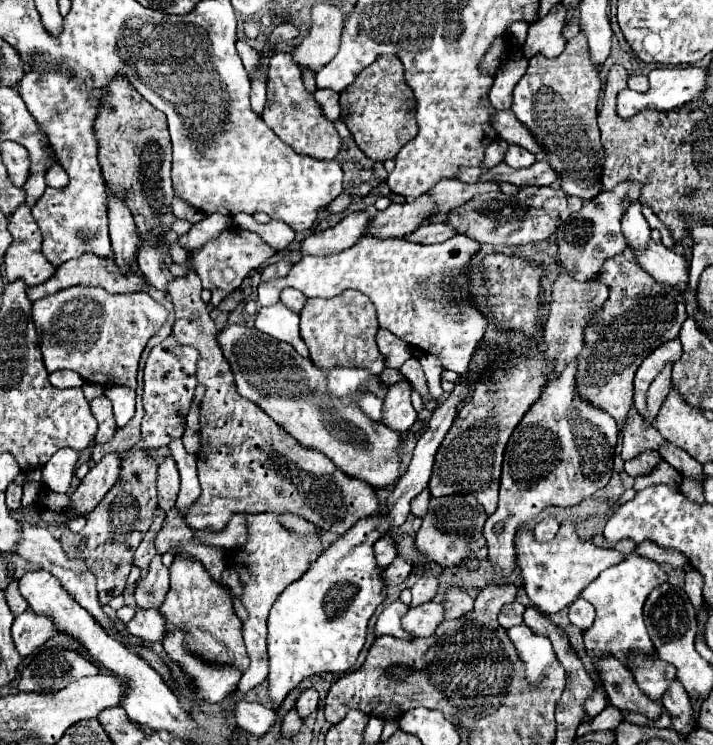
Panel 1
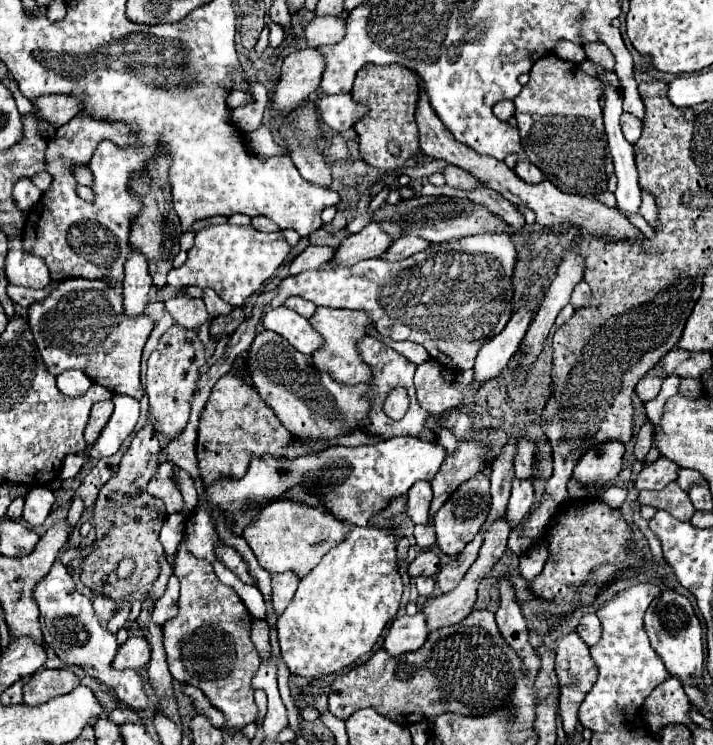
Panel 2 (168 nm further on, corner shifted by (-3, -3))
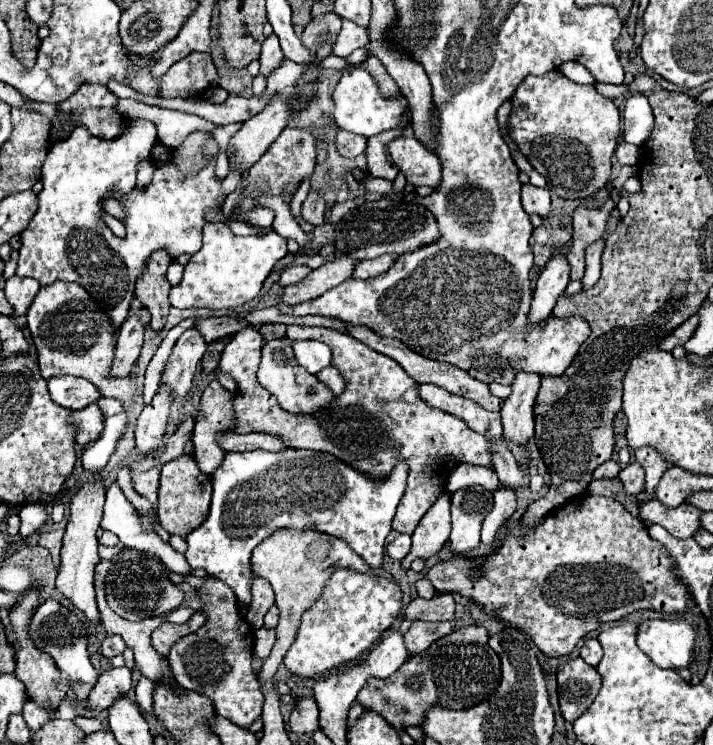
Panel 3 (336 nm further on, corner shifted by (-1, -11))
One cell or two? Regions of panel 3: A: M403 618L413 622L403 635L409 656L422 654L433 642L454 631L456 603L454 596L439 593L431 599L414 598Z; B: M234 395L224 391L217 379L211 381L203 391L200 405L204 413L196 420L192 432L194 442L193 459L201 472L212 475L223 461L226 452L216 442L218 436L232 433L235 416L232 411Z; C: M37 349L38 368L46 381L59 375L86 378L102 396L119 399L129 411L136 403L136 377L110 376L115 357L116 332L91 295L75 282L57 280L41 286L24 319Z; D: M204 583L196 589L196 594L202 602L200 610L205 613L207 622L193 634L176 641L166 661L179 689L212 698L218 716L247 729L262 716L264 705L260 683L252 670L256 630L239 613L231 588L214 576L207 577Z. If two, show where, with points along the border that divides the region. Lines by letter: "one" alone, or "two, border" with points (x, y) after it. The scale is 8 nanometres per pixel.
A: two, border (453, 620), (429, 622), (417, 620), (413, 622)
B: one
C: one
D: one

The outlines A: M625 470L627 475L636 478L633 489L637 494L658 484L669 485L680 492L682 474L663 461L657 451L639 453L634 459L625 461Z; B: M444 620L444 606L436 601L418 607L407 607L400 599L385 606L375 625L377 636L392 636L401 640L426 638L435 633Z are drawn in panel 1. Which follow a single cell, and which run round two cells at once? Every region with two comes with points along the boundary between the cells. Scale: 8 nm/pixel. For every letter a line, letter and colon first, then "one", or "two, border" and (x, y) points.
A: two, border (662, 460), (650, 472), (635, 477)
B: two, border (409, 607), (402, 615), (400, 625), (414, 637)

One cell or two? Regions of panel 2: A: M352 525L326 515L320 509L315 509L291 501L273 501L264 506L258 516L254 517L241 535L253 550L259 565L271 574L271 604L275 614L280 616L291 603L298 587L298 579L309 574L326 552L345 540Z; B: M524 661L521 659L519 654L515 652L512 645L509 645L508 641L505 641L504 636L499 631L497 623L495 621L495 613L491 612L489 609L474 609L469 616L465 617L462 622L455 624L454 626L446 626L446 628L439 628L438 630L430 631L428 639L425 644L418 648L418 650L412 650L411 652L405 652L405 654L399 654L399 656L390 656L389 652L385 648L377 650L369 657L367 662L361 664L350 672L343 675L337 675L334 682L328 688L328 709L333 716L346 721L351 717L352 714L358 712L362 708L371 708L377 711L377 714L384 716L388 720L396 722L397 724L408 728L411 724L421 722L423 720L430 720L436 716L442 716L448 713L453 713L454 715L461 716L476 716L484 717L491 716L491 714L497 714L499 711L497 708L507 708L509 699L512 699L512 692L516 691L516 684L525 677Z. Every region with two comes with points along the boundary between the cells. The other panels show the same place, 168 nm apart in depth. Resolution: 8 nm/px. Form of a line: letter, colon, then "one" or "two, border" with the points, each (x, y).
A: two, border (271, 574), (292, 570), (299, 577)
B: one

